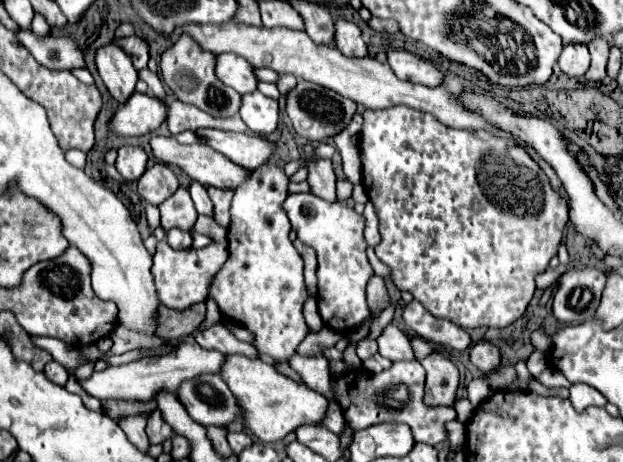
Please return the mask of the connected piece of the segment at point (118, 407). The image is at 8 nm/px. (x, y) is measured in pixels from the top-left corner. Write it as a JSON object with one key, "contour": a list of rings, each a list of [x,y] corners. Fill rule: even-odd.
{"contour":[[[104,401],[102,403],[108,409],[108,415],[118,421],[120,415],[130,415],[130,413],[142,413],[142,411],[152,411],[156,405],[154,403],[126,403],[126,401]]]}

